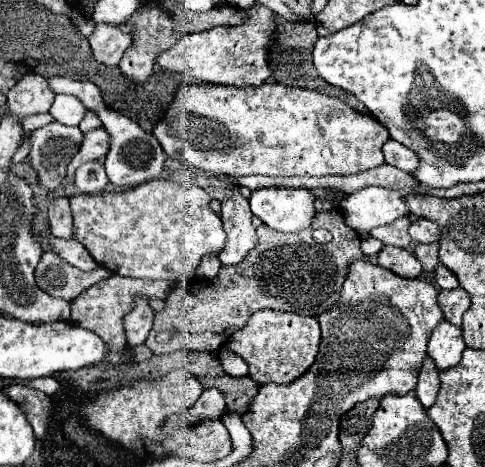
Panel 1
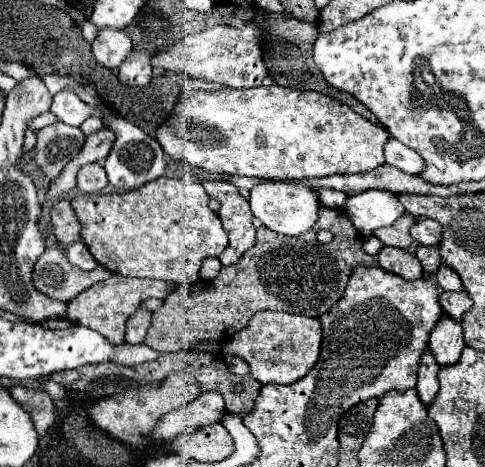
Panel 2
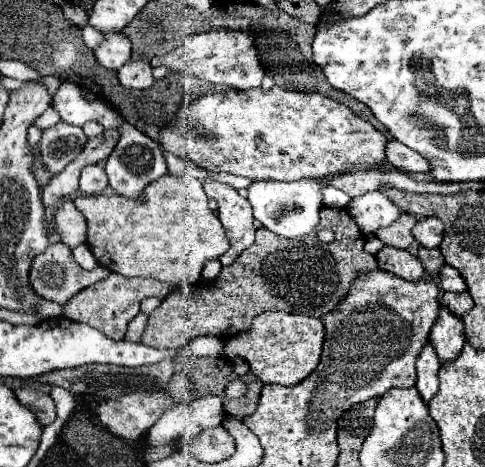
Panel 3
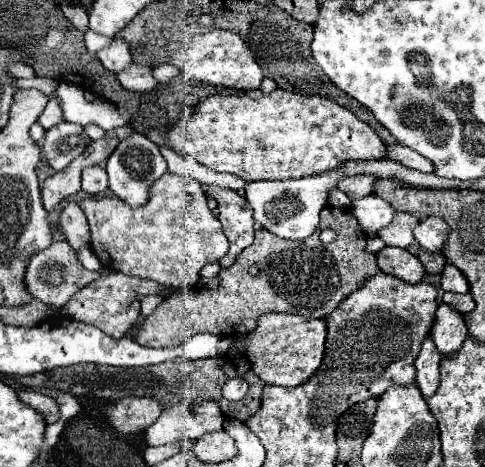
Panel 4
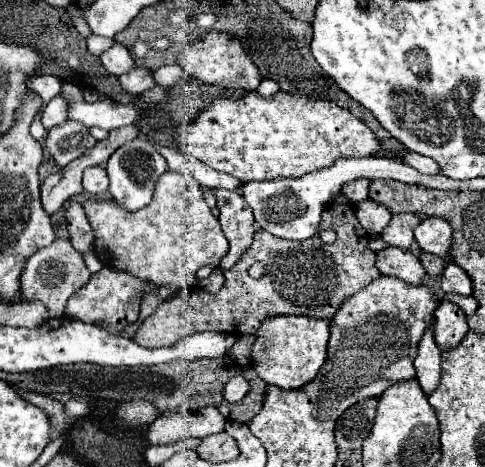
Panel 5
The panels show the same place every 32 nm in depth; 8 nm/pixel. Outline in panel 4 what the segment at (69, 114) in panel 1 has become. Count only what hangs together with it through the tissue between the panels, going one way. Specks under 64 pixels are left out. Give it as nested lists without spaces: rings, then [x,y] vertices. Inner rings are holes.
[[[60,82],[56,98],[60,102],[62,116],[66,122],[74,122],[80,126],[98,124],[104,130],[126,126],[130,122],[130,112],[124,112],[116,108],[112,102],[100,100],[100,98],[96,98],[94,102],[88,102],[84,94],[80,94],[78,86],[68,82]]]

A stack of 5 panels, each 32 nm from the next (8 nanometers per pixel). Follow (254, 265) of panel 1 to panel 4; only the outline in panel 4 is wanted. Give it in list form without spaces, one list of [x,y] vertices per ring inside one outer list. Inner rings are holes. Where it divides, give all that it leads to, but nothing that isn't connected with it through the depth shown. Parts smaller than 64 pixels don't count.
[[[326,206],[320,212],[318,232],[306,240],[284,240],[276,234],[260,228],[248,250],[244,250],[230,268],[220,270],[218,290],[200,286],[178,288],[146,318],[144,328],[136,342],[150,348],[176,348],[182,346],[194,334],[210,332],[218,336],[248,334],[258,316],[268,312],[302,314],[308,318],[324,318],[332,312],[340,300],[356,290],[366,276],[376,274],[376,256],[366,250],[366,234],[358,226],[348,208]],[[332,228],[336,240],[322,244],[318,232]],[[258,266],[258,274],[252,276],[250,268]]]

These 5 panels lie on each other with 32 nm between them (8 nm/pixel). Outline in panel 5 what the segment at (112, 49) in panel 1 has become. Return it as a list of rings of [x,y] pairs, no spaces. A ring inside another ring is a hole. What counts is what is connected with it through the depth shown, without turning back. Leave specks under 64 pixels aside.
[[[114,44],[112,48],[104,50],[100,54],[100,62],[114,76],[120,76],[120,74],[128,72],[128,68],[134,66],[134,58],[130,56],[130,52],[124,44]]]

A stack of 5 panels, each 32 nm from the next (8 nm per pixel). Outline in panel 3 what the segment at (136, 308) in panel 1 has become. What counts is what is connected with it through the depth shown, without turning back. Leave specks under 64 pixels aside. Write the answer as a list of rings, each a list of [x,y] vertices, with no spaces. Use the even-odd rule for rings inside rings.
[[[138,312],[138,314],[136,314],[136,318],[132,318],[132,320],[128,322],[126,338],[128,338],[130,342],[140,342],[140,338],[142,338],[142,334],[144,334],[146,324],[148,324],[148,314]]]

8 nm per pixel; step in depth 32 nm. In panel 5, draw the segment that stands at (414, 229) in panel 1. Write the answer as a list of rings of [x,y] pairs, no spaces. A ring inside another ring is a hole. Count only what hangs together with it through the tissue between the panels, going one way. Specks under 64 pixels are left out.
[[[424,218],[414,228],[414,238],[424,252],[442,256],[450,260],[450,244],[452,244],[452,228],[442,218]]]

